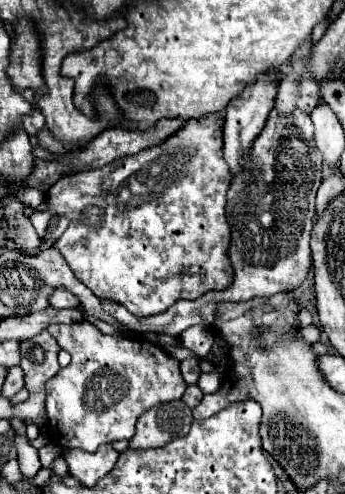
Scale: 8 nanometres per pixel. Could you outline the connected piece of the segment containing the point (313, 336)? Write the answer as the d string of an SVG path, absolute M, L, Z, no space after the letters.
M307 325L307 327L303 327L299 333L297 333L301 339L305 339L307 343L317 343L319 339L321 339L321 331L317 329L317 325Z

